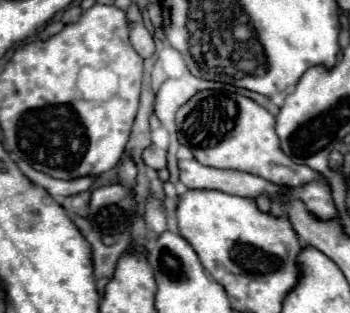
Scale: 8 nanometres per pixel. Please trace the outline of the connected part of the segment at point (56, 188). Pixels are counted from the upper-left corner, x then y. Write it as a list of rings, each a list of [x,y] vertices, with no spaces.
[[[19,160],[17,165],[32,184],[42,186],[52,196],[72,196],[72,194],[80,194],[80,192],[88,190],[90,184],[92,184],[92,178],[90,176],[86,176],[86,178],[74,178],[74,180],[56,180],[52,176],[44,176],[42,172],[36,172],[26,160]]]

